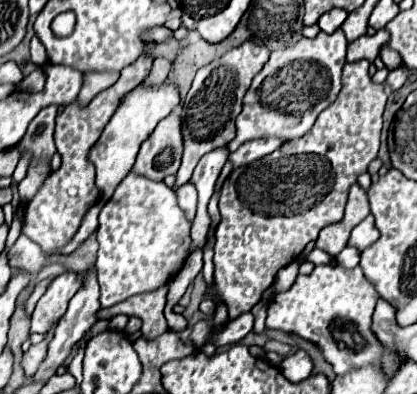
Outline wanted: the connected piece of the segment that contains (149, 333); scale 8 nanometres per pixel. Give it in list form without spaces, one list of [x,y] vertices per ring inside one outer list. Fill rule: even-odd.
[[[166,285],[158,291],[152,293],[142,293],[142,295],[134,295],[114,307],[102,309],[98,311],[98,319],[112,319],[118,313],[124,315],[134,315],[142,319],[142,337],[146,339],[156,339],[158,335],[168,331],[168,323],[164,319],[164,305],[166,305]]]

